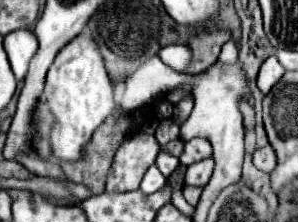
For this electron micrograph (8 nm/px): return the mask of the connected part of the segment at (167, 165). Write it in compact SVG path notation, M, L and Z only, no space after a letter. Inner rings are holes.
M160 151L158 159L156 159L156 165L158 165L158 169L160 169L160 173L162 173L164 177L170 177L170 175L176 171L176 167L180 165L180 161L178 161L178 157Z

